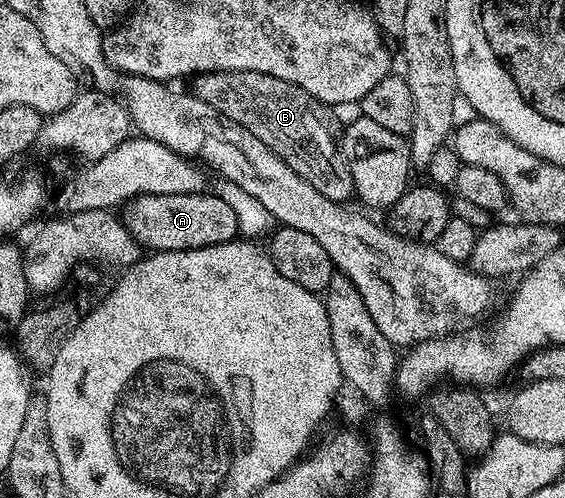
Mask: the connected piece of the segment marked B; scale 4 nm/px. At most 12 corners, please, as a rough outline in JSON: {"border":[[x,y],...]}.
{"border":[[213,70],[194,95],[318,194],[353,199],[318,101],[282,78]]}

